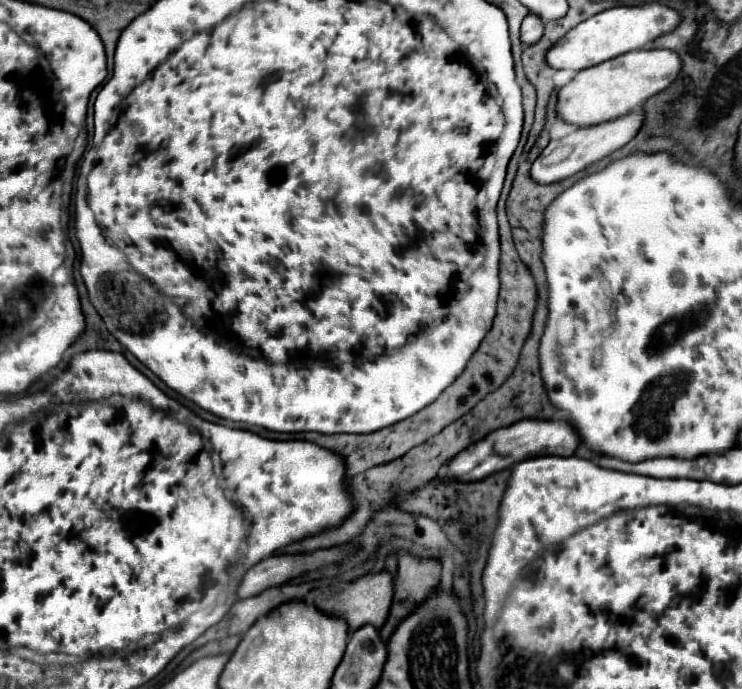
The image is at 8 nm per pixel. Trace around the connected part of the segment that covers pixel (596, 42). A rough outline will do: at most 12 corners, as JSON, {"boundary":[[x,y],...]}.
{"boundary":[[646,2],[580,22],[546,54],[552,68],[584,70],[650,48],[682,22]]}

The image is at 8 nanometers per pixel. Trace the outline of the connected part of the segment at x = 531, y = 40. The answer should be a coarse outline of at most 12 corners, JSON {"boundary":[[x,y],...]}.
{"boundary":[[528,14],[522,22],[520,40],[536,44],[544,34],[540,18]]}

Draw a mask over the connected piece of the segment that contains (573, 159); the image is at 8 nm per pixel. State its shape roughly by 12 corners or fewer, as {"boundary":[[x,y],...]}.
{"boundary":[[644,110],[552,140],[532,164],[540,184],[564,180],[638,134]]}

